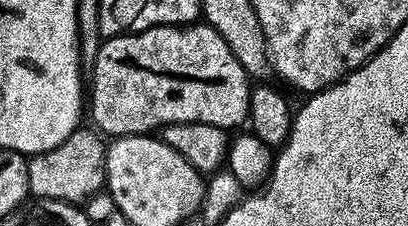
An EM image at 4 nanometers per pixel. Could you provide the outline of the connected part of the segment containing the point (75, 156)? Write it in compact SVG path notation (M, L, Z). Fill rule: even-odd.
M80 126L60 146L47 152L35 152L28 160L28 182L30 183L30 196L39 200L62 200L66 204L75 206L103 191L106 182L106 149L102 144L103 137L93 127Z

